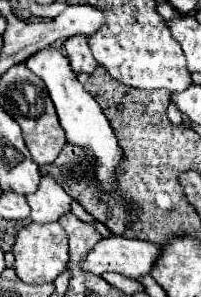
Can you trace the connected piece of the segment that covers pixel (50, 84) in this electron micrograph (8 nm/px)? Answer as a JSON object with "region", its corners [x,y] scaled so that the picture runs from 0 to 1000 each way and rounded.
{"region":[[[229,155],[229,162],[189,168],[169,189],[149,189],[129,202],[129,222],[219,269],[219,283],[229,283],[229,296],[249,310],[249,330],[259,330],[259,343],[279,357],[279,377],[289,377],[289,397],[299,397],[299,418],[308,418],[308,431],[328,444],[338,478],[398,492],[408,505],[428,505],[478,539],[478,599],[498,613],[498,633],[507,640],[557,640],[567,620],[577,620],[567,572],[597,552],[607,505],[577,485],[577,458],[567,458],[507,364],[418,303],[418,290],[388,276],[378,249],[358,242],[358,229],[338,215],[338,195],[289,162]]]}

